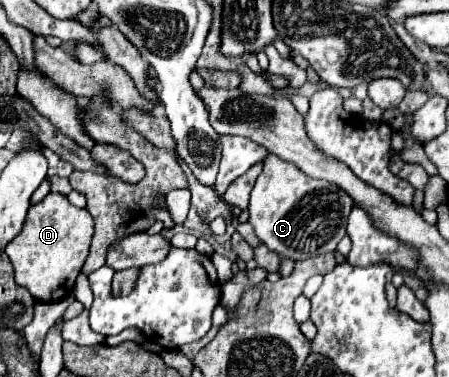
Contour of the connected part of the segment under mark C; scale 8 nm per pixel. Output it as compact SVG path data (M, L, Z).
M267 154L263 160L263 172L259 174L253 192L251 192L251 202L249 202L249 222L255 228L255 234L261 242L267 244L271 252L277 252L283 258L291 260L301 260L301 258L311 258L317 254L327 254L335 252L337 242L345 236L345 222L347 216L353 208L351 198L337 186L321 180L313 180L305 176L297 166L291 166L289 162Z

